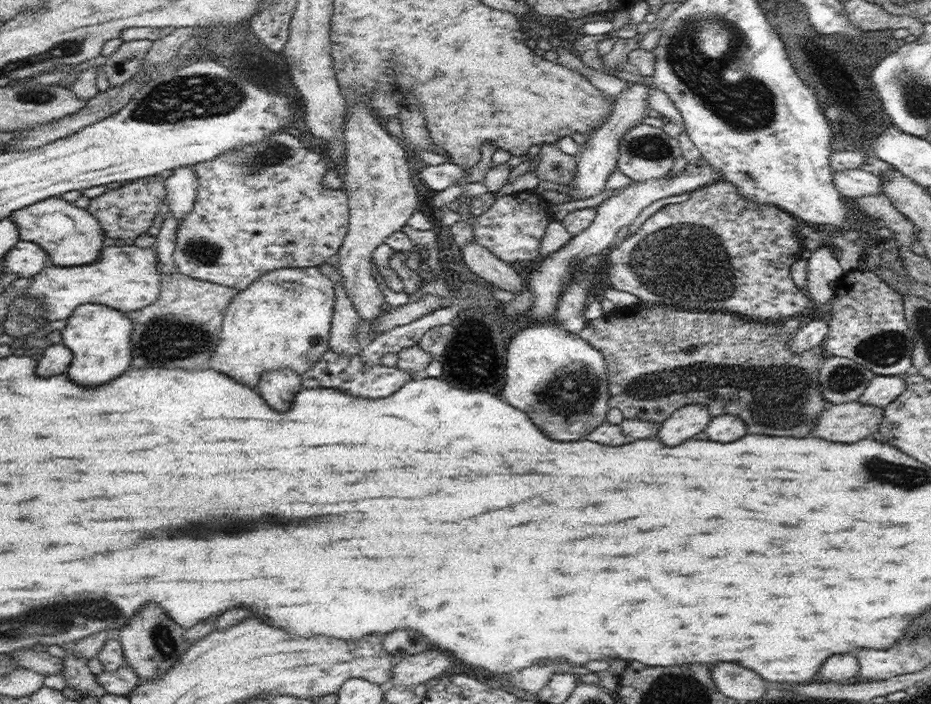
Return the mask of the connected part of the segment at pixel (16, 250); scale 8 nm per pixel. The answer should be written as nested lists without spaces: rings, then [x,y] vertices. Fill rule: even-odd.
[[[20,239],[4,259],[5,274],[9,278],[32,278],[49,264],[49,255],[34,242]]]

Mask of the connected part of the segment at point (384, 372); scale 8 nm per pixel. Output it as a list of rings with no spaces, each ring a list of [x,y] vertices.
[[[329,348],[311,369],[301,374],[301,383],[304,388],[330,387],[343,390],[352,396],[375,399],[390,396],[412,378],[415,377],[408,371],[401,371],[397,366],[387,367],[380,363],[365,368],[360,354],[345,355]]]

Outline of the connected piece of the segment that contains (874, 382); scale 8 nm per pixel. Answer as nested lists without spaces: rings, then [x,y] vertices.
[[[874,375],[858,401],[865,405],[884,408],[896,400],[905,388],[903,375]]]

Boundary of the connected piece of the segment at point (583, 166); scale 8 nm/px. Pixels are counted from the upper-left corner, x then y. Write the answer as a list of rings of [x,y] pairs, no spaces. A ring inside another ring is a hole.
[[[640,82],[631,84],[628,90],[624,90],[618,98],[614,99],[612,112],[606,122],[596,128],[590,138],[586,138],[585,146],[581,148],[577,156],[577,175],[571,184],[566,184],[574,189],[570,194],[566,194],[569,196],[569,201],[570,198],[572,200],[590,198],[604,191],[608,176],[616,170],[621,138],[626,132],[641,123],[648,114],[647,98],[650,95],[650,88]]]

